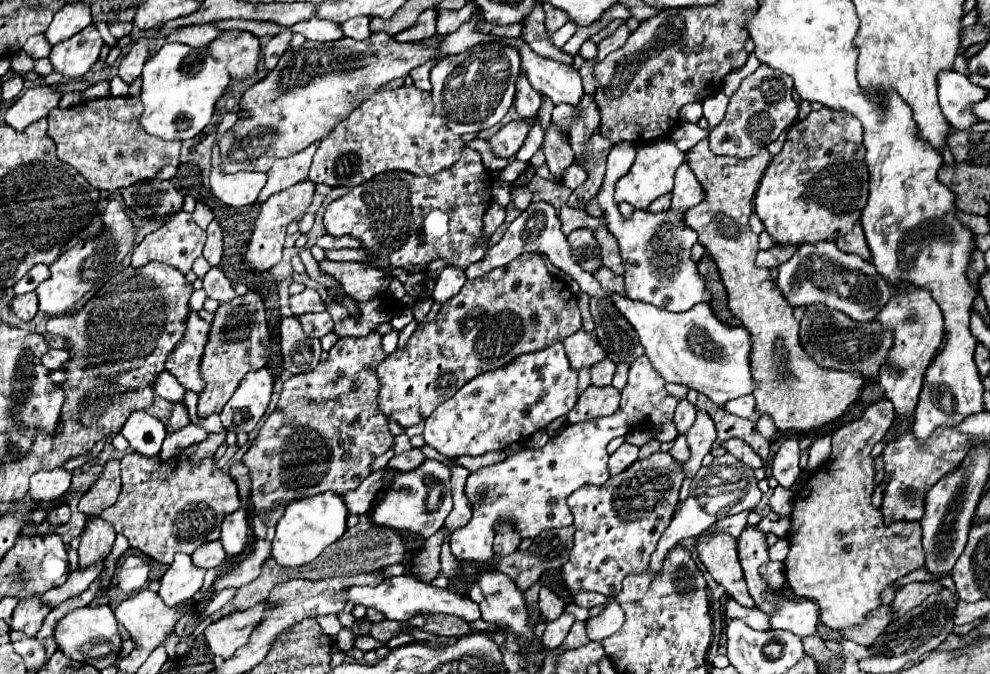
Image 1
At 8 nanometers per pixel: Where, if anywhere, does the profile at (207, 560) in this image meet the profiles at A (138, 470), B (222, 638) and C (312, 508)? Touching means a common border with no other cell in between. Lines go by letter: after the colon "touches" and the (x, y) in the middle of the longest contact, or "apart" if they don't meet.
A: touches (204, 543)
B: apart
C: apart

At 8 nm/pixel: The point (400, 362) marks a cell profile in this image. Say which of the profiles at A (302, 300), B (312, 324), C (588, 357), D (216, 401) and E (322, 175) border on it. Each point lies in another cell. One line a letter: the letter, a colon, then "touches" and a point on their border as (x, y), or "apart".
A: apart
B: apart
C: touches (572, 333)
D: apart
E: apart

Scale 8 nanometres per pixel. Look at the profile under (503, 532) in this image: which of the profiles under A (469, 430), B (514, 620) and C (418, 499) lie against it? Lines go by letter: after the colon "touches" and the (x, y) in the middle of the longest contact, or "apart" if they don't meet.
A: apart
B: apart
C: apart

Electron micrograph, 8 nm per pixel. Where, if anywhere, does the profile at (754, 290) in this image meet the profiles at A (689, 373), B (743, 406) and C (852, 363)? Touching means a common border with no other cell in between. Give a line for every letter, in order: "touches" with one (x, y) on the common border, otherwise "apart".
A: touches (750, 355)
B: touches (755, 404)
C: touches (821, 365)

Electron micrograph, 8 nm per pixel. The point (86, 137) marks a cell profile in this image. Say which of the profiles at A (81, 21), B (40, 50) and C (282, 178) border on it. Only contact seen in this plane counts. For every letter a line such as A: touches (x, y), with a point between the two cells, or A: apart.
A: apart
B: apart
C: apart

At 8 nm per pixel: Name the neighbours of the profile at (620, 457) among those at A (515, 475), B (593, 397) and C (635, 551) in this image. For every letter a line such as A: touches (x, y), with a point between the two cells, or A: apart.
A: touches (607, 466)
B: apart
C: touches (625, 468)

